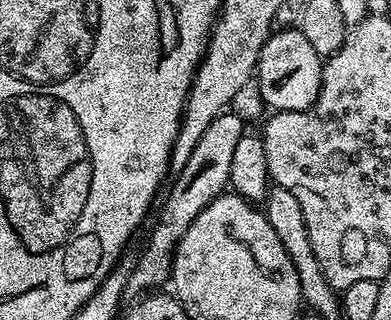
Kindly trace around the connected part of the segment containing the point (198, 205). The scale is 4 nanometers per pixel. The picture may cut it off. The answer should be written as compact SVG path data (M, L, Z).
M233 112L219 114L210 120L206 132L194 144L194 152L190 152L190 160L175 171L176 179L168 190L168 199L160 208L160 219L148 234L148 243L140 254L140 259L135 259L128 283L124 289L125 295L144 296L149 292L169 281L172 276L172 255L176 253L176 246L180 237L190 228L194 220L198 220L198 212L209 206L219 194L229 189L231 180L230 168L233 167L233 155L237 149L238 140L246 135L246 122Z

